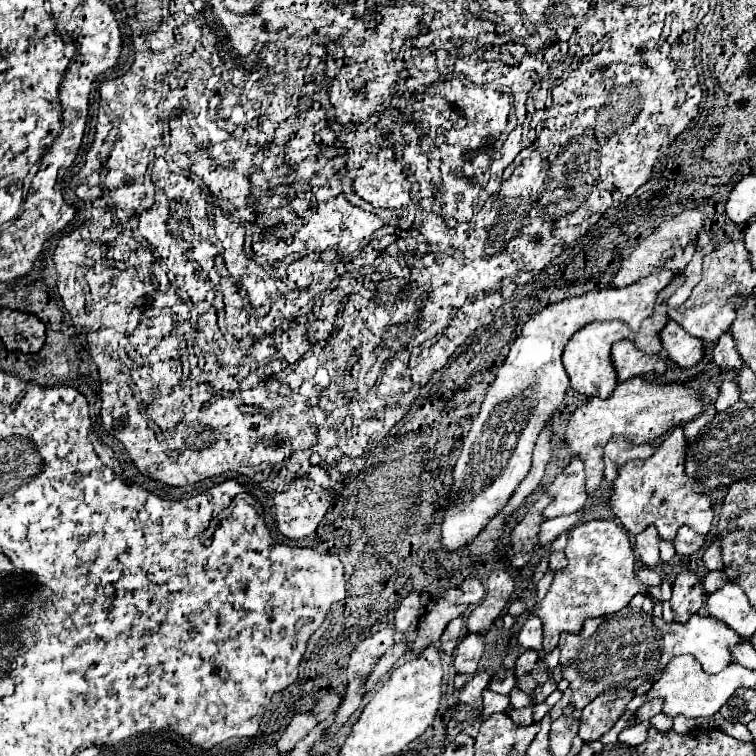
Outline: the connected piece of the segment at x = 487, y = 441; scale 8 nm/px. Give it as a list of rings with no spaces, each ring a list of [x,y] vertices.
[[[658,268],[648,278],[642,278],[630,286],[602,288],[550,304],[524,324],[504,366],[488,388],[480,412],[472,418],[470,432],[462,440],[454,484],[460,484],[460,480],[468,476],[468,496],[450,496],[450,504],[468,504],[472,500],[484,504],[504,504],[516,492],[532,466],[532,450],[540,432],[552,422],[554,412],[562,406],[566,390],[570,388],[568,374],[562,366],[562,350],[568,340],[586,324],[606,320],[620,320],[628,324],[632,332],[636,332],[640,322],[652,314],[658,292],[664,290],[672,278],[672,270]]]

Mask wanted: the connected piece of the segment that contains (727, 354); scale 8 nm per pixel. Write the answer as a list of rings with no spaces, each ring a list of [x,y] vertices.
[[[730,332],[722,334],[720,340],[718,340],[718,344],[714,346],[714,362],[724,372],[734,372],[732,378],[738,384],[738,372],[740,372],[740,368],[742,368],[744,362],[742,362],[742,356],[738,354],[738,350],[736,350],[736,342],[734,342],[734,338],[732,338]]]

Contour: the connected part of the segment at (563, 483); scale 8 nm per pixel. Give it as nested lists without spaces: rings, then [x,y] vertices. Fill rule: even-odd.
[[[574,458],[566,466],[566,470],[552,482],[552,486],[548,486],[546,492],[554,496],[554,502],[544,510],[544,518],[566,516],[582,510],[588,498],[584,478],[584,460]]]

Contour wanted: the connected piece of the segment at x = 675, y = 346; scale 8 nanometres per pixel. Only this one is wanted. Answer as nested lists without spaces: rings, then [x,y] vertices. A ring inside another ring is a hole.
[[[670,320],[662,330],[662,342],[668,358],[682,368],[692,368],[702,360],[702,340],[690,336],[680,324]]]

